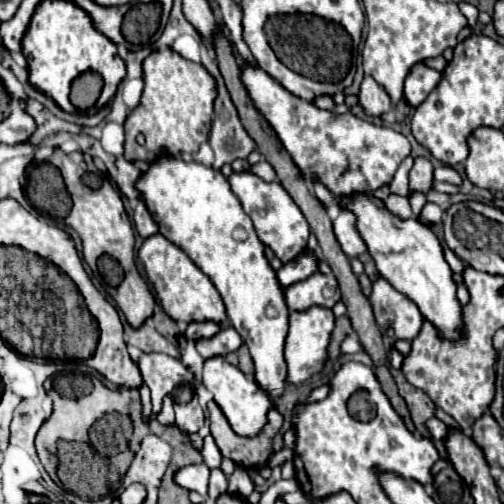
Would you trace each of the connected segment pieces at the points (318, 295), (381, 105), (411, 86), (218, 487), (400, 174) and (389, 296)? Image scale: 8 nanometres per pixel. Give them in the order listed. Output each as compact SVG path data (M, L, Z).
M318 271L308 279L286 287L284 295L290 311L304 311L312 305L332 309L340 301L340 287L334 277L328 277Z
M364 77L362 85L360 85L358 101L368 117L380 117L392 109L390 97L372 77Z
M418 63L416 67L412 67L404 83L406 101L412 107L418 107L430 95L430 91L438 85L438 81L440 81L440 73L436 69L430 69L424 63Z
M212 469L212 473L210 473L210 493L208 495L212 499L216 499L218 495L226 493L226 489L228 489L228 479L222 473L222 469Z
M408 156L402 161L399 168L397 169L391 183L389 184L390 193L408 196L409 191L409 178L408 174L413 167L414 159Z
M384 277L374 281L370 293L374 317L382 329L394 329L396 339L414 339L422 327L422 313L412 299L396 291Z

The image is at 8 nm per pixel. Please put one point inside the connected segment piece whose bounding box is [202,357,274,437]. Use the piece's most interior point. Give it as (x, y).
(245, 404)

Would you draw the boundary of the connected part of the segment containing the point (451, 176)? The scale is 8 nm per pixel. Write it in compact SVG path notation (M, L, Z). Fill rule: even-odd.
M442 165L442 167L436 167L434 169L434 179L436 181L446 181L446 183L454 183L454 185L460 185L462 183L462 179L460 179L460 175L452 169L452 167L448 167L448 165Z

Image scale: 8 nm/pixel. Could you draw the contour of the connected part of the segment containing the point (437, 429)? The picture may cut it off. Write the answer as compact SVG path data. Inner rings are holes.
M432 417L432 419L426 423L426 427L428 427L428 431L432 433L434 439L446 439L446 437L448 437L448 427L446 427L446 423L442 423L442 421L436 419L436 417Z

